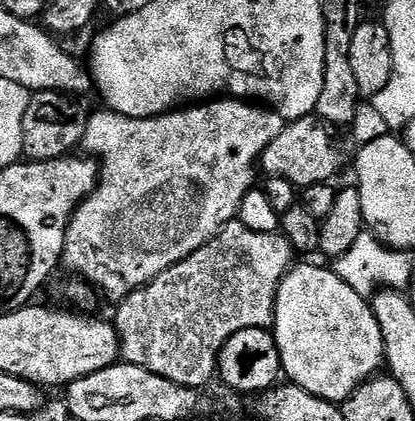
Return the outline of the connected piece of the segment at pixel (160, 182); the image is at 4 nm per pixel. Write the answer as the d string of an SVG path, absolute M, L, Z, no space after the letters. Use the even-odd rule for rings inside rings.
M223 97L196 105L170 110L155 117L121 116L118 112L110 109L102 109L103 111L91 113L88 116L81 147L88 156L91 156L98 163L98 181L96 187L81 202L80 207L76 209L69 221L64 241L62 266L67 267L77 275L81 275L80 278L84 282L87 282L92 288L96 289L97 287L103 291L107 298L113 300L113 303L124 301L135 290L161 275L168 267L189 258L199 247L205 246L211 239L217 237L223 226L236 220L236 217L240 214L243 199L256 184L255 171L257 172L263 151L271 145L272 140L285 129L287 124L285 118L272 109L241 99Z

